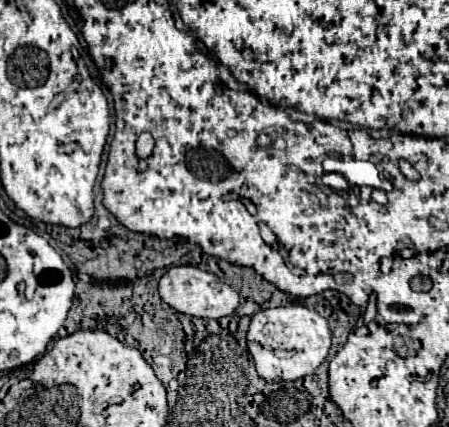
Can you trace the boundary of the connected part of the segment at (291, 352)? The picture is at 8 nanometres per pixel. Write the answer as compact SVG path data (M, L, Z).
M294 304L294 324L292 316L276 316L276 310L262 310L252 316L248 330L248 352L254 358L256 372L264 380L296 380L314 372L328 356L330 350L330 328L324 318L306 308L304 304Z

